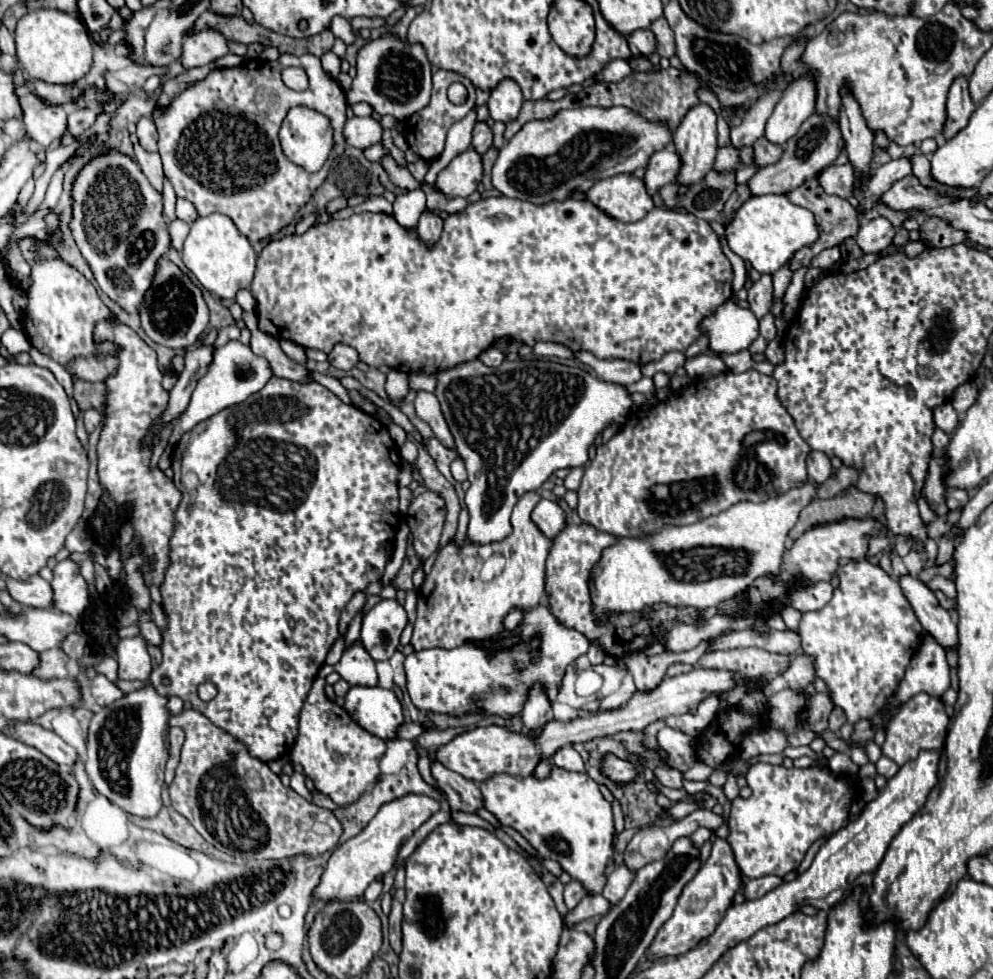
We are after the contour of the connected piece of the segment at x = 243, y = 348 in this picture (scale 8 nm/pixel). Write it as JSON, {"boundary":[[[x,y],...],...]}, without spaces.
{"boundary":[[[230,340],[228,344],[224,344],[222,348],[216,348],[214,350],[214,356],[212,356],[212,362],[208,366],[208,372],[198,380],[196,388],[194,388],[194,394],[192,394],[192,400],[188,404],[188,408],[184,410],[184,414],[180,416],[178,424],[174,426],[172,430],[172,436],[168,438],[168,446],[174,446],[180,436],[188,430],[192,430],[198,422],[214,416],[216,412],[228,408],[228,406],[234,406],[234,404],[240,404],[244,402],[248,396],[260,392],[266,382],[272,378],[274,374],[270,372],[270,364],[266,364],[266,360],[262,360],[262,356],[256,356],[250,346],[238,342],[238,340]]]}

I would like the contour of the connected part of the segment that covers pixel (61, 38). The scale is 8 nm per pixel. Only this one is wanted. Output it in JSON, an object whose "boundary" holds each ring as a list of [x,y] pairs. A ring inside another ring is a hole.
{"boundary":[[[54,8],[30,10],[18,20],[14,38],[22,70],[32,80],[42,80],[48,84],[76,84],[92,68],[92,42],[86,26],[76,16]]]}

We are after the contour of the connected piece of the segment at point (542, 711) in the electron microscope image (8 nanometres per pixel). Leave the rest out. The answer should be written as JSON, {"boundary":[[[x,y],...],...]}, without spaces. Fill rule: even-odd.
{"boundary":[[[534,686],[528,694],[528,702],[522,710],[524,728],[526,728],[526,732],[538,732],[538,728],[542,728],[542,724],[548,724],[550,720],[554,720],[550,700],[546,698],[546,694],[540,686]]]}

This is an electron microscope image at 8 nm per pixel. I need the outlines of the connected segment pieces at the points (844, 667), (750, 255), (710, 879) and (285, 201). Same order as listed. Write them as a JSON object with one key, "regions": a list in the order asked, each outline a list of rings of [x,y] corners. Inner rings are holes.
{"regions":[[[[864,560],[850,562],[838,568],[840,584],[834,590],[832,600],[818,612],[802,614],[798,634],[802,638],[802,652],[814,658],[814,672],[824,680],[832,704],[842,708],[848,722],[860,718],[870,718],[884,706],[884,700],[892,694],[896,684],[902,680],[914,652],[922,642],[922,626],[910,608],[904,592],[898,586],[898,580],[888,576],[880,566]]],[[[766,194],[748,198],[726,226],[726,242],[734,254],[750,262],[760,274],[778,272],[800,248],[812,246],[820,236],[814,214],[802,206],[792,204],[786,196]]],[[[716,838],[712,844],[710,858],[698,870],[698,876],[694,876],[694,880],[690,880],[690,884],[686,884],[686,892],[682,892],[682,896],[678,898],[678,904],[676,904],[670,920],[666,920],[666,924],[662,924],[662,928],[658,930],[654,942],[646,950],[646,958],[648,960],[660,960],[666,956],[678,958],[678,956],[686,954],[688,950],[692,950],[700,940],[708,938],[714,932],[716,924],[720,922],[724,912],[730,908],[732,896],[740,888],[742,888],[742,874],[734,862],[732,848],[726,840]]],[[[282,54],[274,62],[256,58],[236,68],[212,70],[204,80],[198,80],[190,84],[184,92],[180,92],[166,108],[154,106],[152,120],[160,134],[158,154],[164,164],[164,174],[172,182],[176,196],[192,202],[200,216],[210,216],[214,212],[220,212],[232,218],[238,230],[254,244],[260,240],[270,240],[274,234],[286,228],[294,220],[296,212],[310,200],[316,188],[326,180],[332,162],[346,150],[346,138],[342,136],[342,124],[346,124],[346,108],[348,108],[348,100],[346,100],[344,90],[330,74],[324,72],[320,58],[312,54],[304,54],[304,56]],[[286,66],[300,66],[306,70],[308,80],[310,80],[308,90],[294,92],[282,82],[280,74]],[[292,106],[306,106],[306,108],[326,114],[334,128],[336,146],[330,154],[330,160],[326,162],[322,170],[314,174],[288,162],[278,142],[280,124]]]]}

